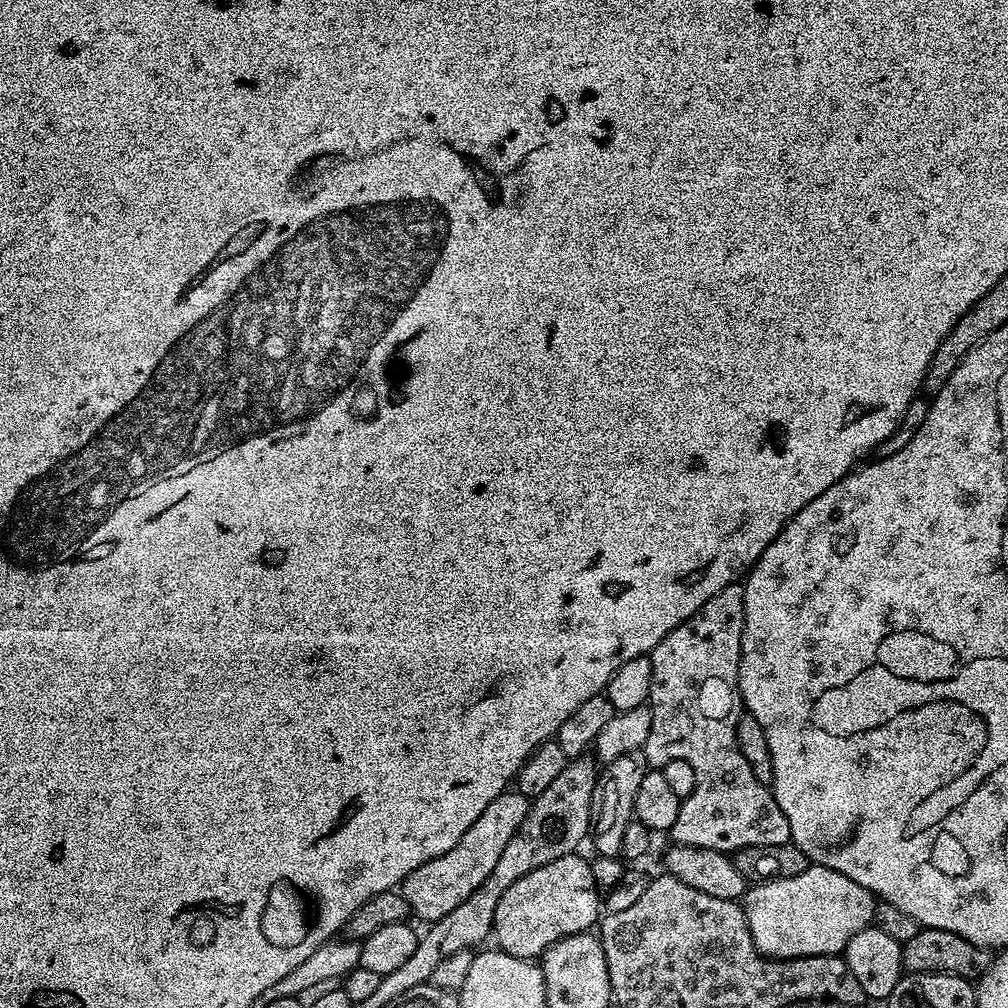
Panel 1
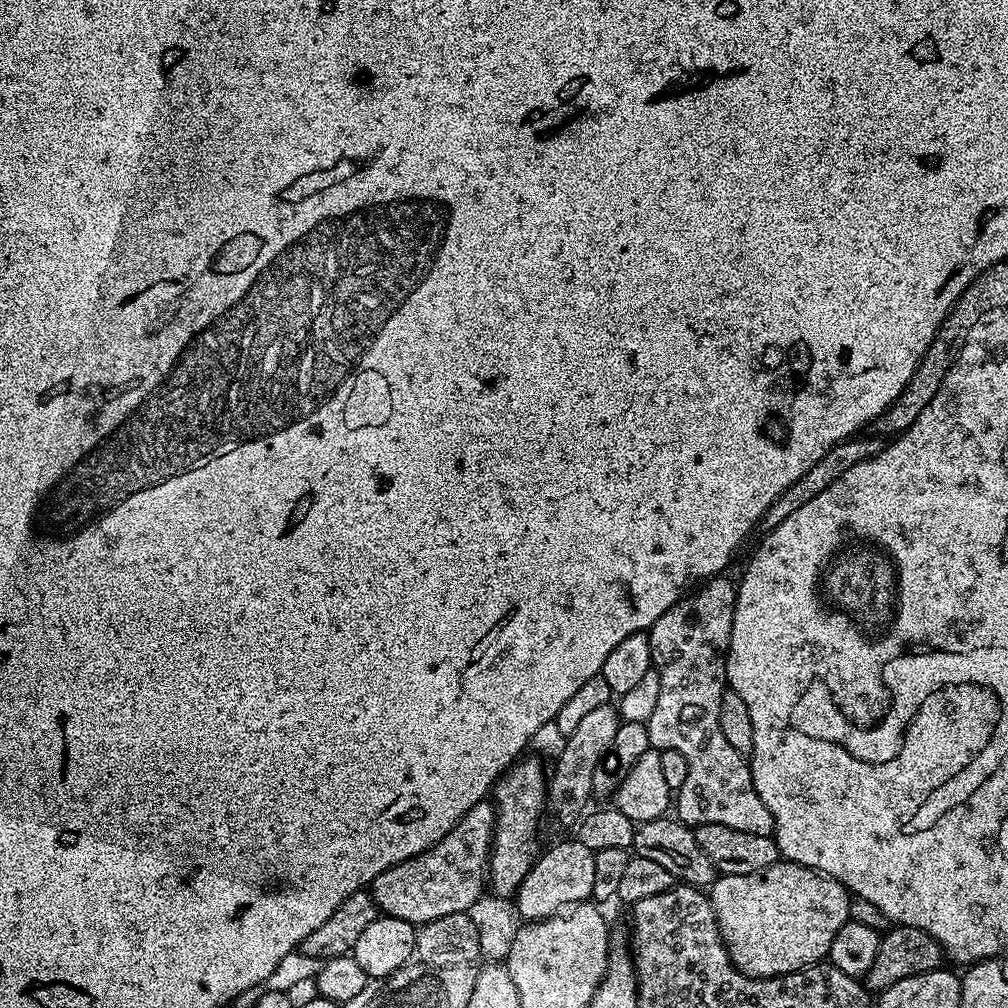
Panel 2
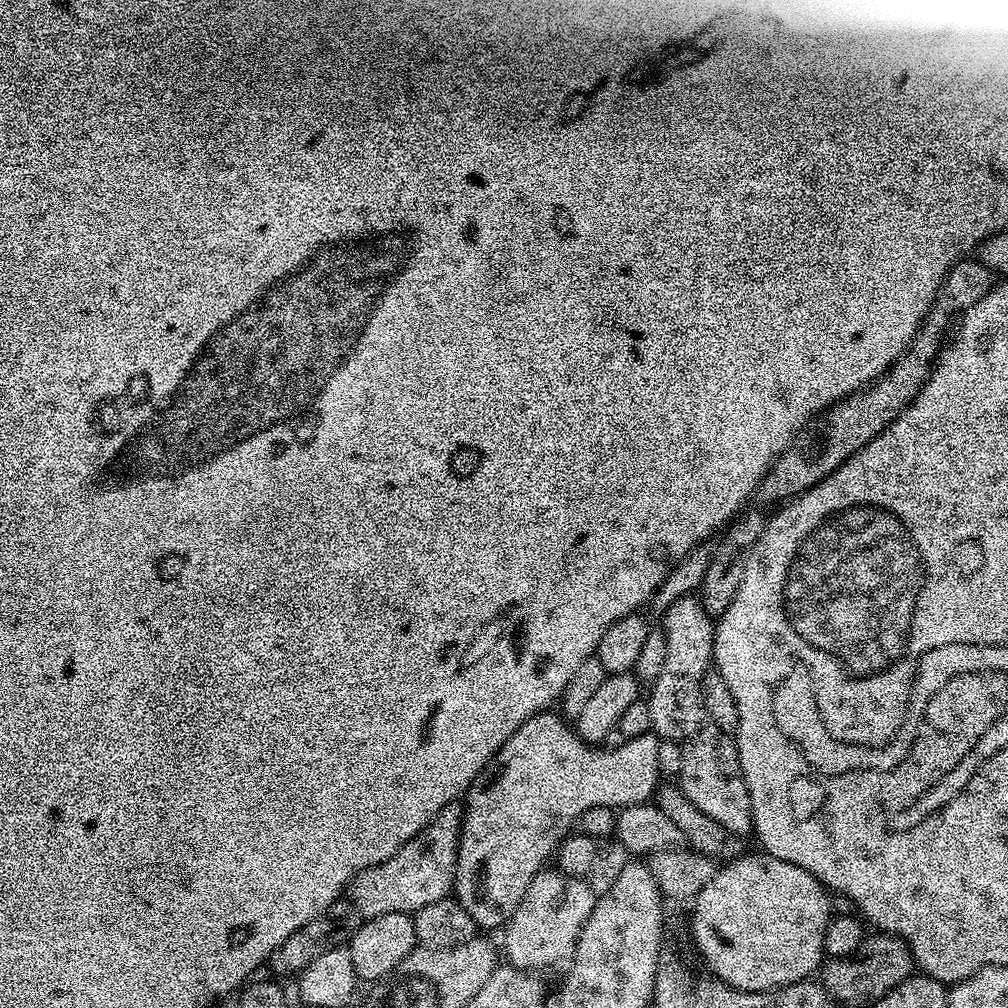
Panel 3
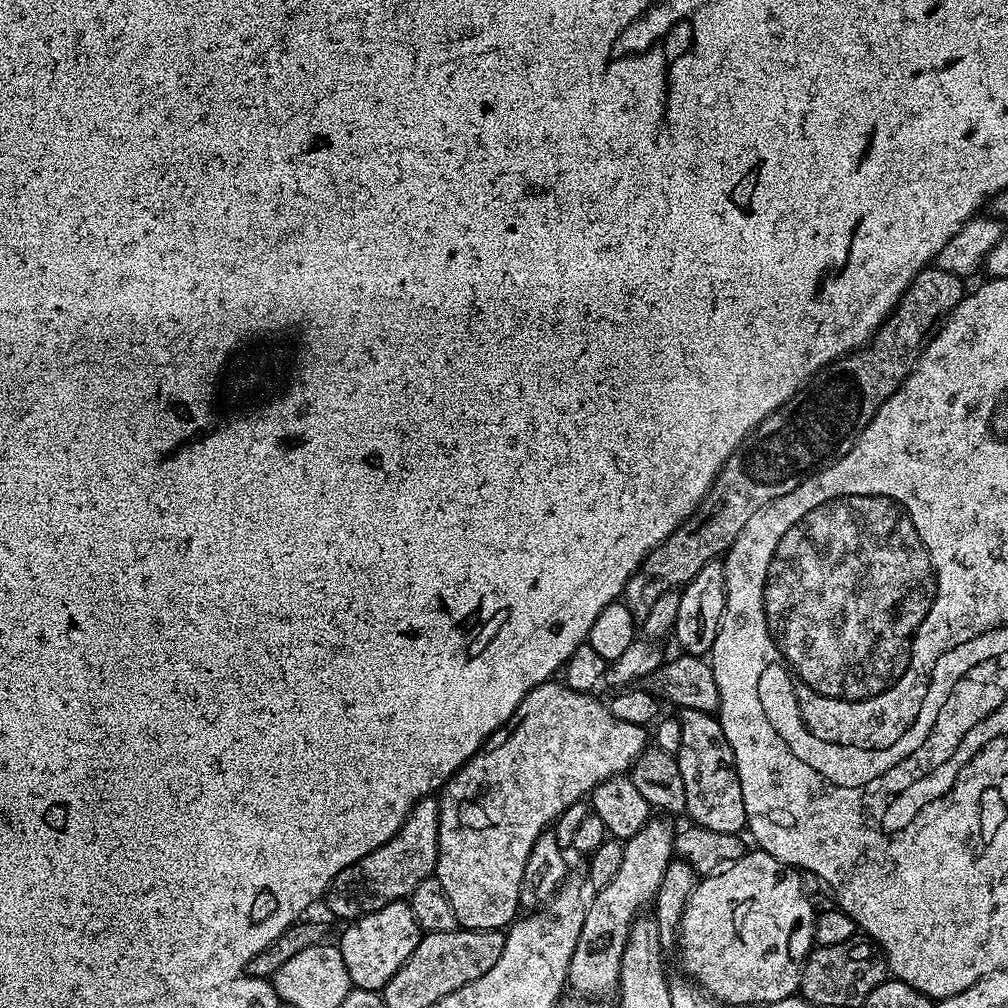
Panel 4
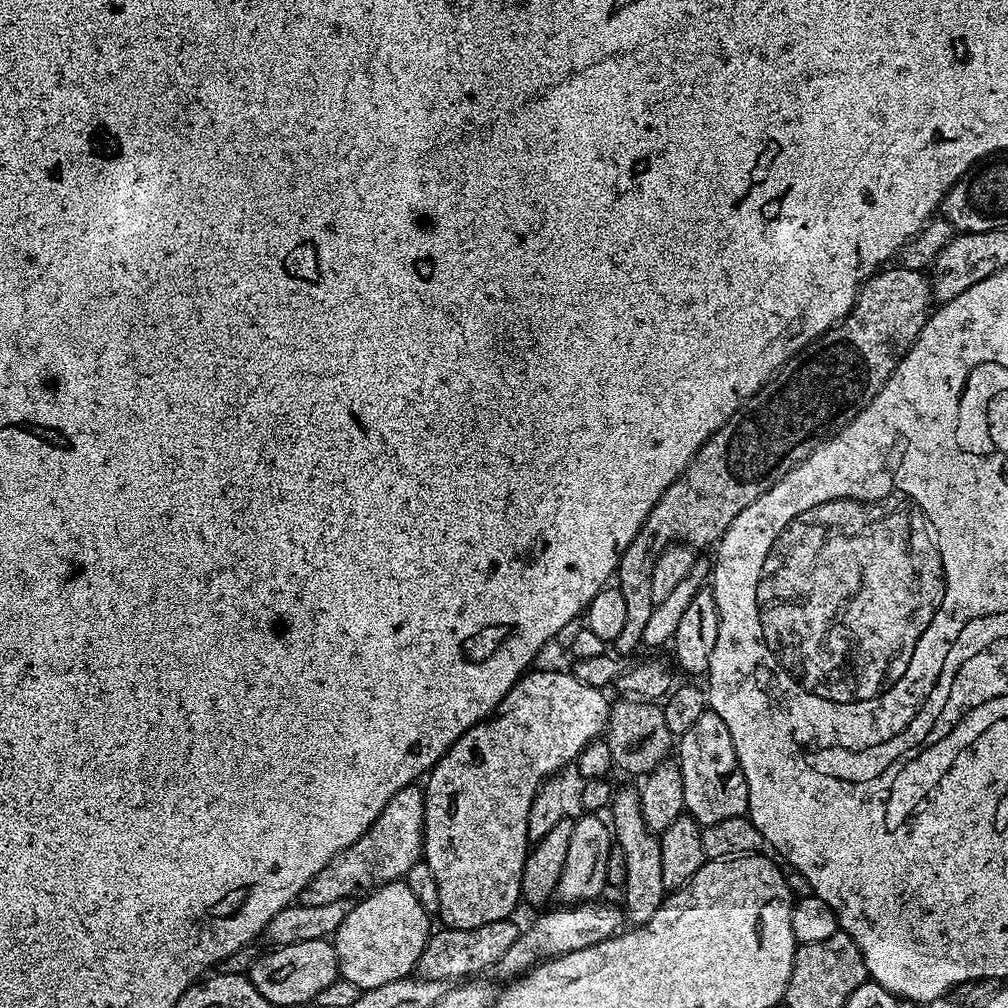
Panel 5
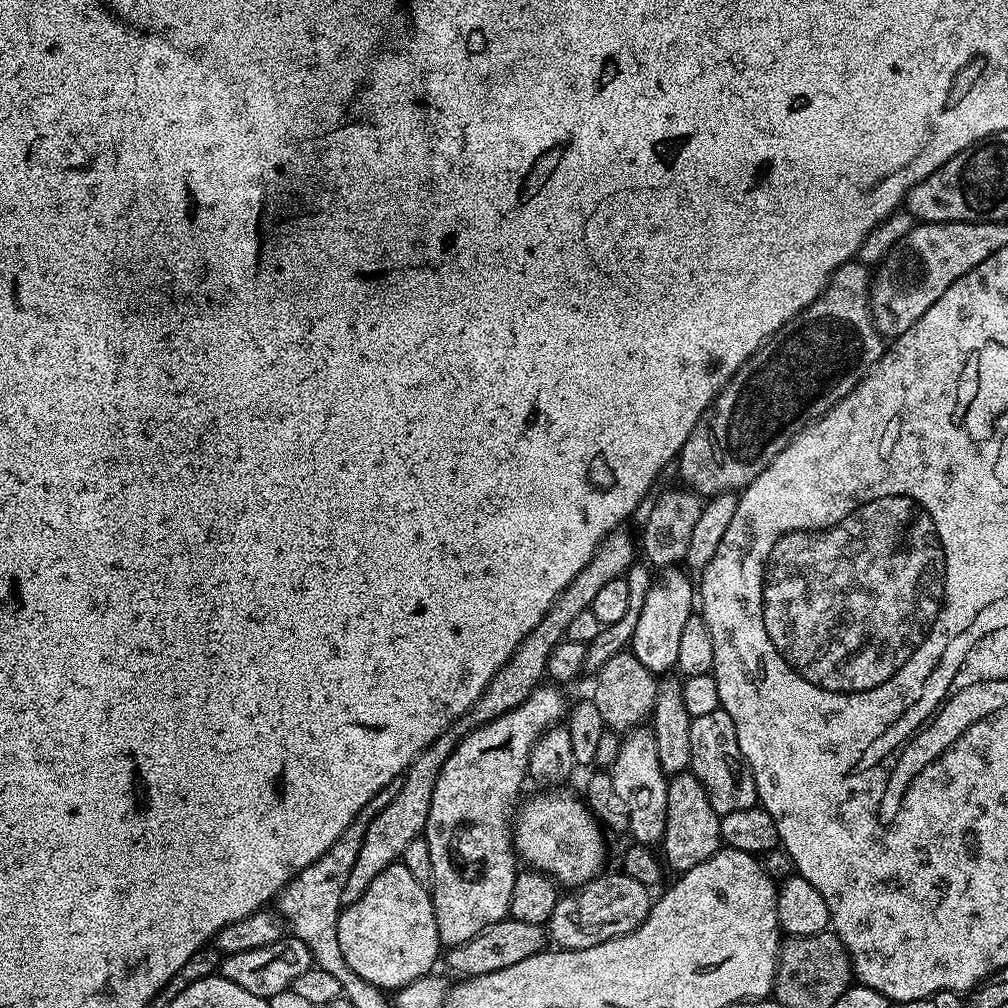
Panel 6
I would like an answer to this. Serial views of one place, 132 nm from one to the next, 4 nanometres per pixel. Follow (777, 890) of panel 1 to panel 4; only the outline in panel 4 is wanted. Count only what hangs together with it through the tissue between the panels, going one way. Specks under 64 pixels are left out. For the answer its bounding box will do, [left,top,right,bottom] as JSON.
[678,850,818,1006]

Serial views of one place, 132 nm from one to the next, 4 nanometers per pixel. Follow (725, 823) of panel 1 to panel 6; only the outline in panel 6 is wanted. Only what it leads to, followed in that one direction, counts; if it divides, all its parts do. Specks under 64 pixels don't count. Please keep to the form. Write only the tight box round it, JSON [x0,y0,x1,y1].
[690,708,757,817]

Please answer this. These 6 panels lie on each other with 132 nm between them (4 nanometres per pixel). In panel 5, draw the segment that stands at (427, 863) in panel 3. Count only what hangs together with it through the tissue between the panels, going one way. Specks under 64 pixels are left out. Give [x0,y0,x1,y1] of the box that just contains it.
[299,783,424,906]

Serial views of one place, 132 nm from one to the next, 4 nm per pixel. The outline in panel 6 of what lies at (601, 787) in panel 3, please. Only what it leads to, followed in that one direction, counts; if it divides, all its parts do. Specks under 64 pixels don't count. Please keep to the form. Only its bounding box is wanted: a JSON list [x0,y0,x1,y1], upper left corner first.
[422,686,566,945]

